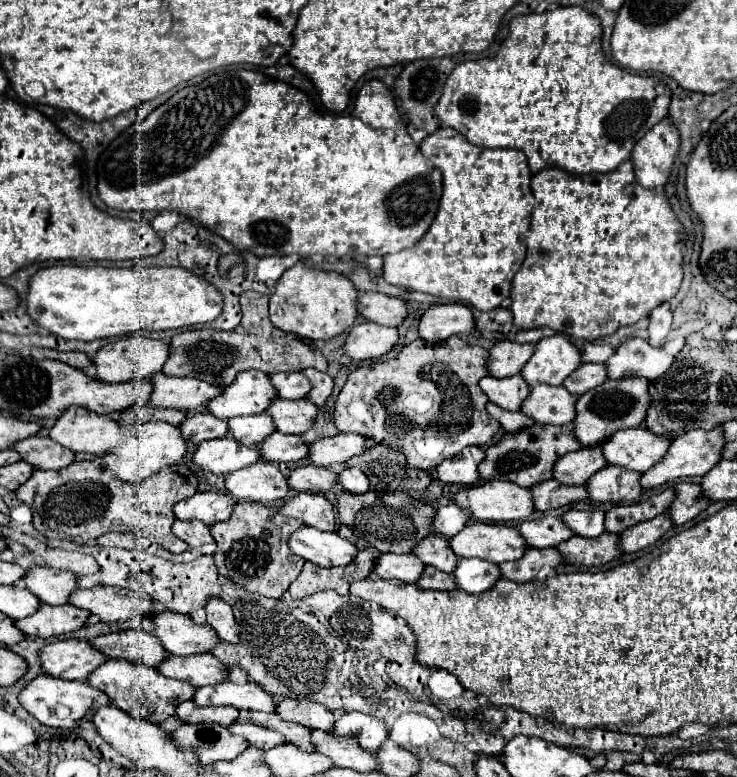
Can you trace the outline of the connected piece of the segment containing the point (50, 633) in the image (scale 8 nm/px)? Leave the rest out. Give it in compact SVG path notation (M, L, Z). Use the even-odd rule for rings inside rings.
M40 605L34 615L14 621L14 625L24 631L24 635L38 635L42 639L46 637L58 637L64 633L72 633L84 625L88 619L88 611L72 607L72 605Z

